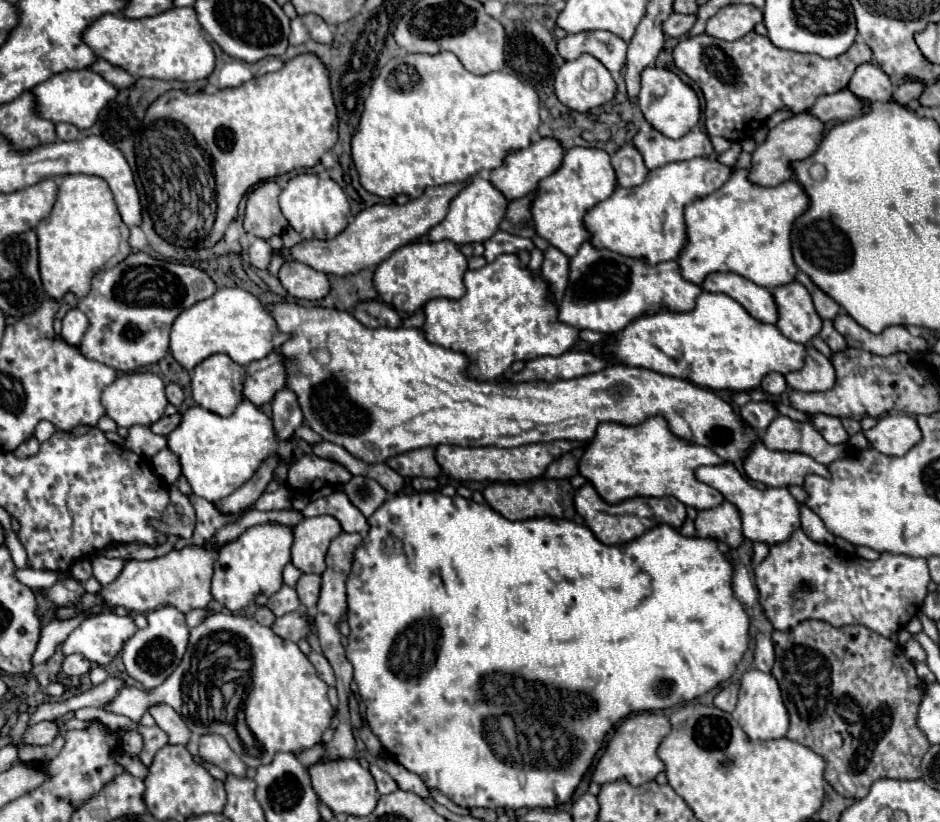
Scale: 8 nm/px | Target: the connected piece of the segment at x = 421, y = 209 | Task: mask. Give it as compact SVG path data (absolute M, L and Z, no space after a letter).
M464 182L432 186L432 188L426 188L420 198L410 200L406 204L374 204L372 208L358 212L352 218L352 222L346 226L346 230L340 232L336 238L302 240L292 248L274 250L274 254L282 256L286 262L298 260L302 264L312 266L318 272L336 274L336 276L348 276L348 274L356 274L364 268L374 268L382 260L386 260L396 248L418 240L430 228L440 224L448 212L450 200L460 192L462 186L464 186Z

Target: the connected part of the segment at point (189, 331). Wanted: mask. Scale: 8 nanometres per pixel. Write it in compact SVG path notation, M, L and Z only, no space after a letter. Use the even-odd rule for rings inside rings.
M220 288L212 298L196 302L174 320L170 332L170 352L172 358L188 372L198 362L218 352L228 354L240 366L248 366L254 360L266 358L284 340L288 340L288 336L278 332L274 318L258 298L242 288Z

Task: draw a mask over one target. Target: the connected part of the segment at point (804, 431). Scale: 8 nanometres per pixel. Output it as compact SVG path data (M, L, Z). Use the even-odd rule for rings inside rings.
M776 416L776 420L766 428L762 442L768 450L802 452L826 466L846 452L844 446L828 444L808 422L796 422L788 416Z

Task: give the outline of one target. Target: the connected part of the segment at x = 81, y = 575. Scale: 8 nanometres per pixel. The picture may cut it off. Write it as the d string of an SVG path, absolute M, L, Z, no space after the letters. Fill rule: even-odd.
M78 560L76 566L72 566L72 570L68 572L72 578L76 580L88 580L92 576L92 568L90 568L90 560Z

